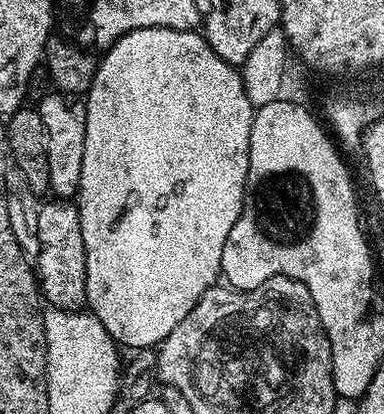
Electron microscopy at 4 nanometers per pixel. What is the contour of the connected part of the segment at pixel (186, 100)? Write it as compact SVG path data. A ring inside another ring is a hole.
M166 27L135 29L113 42L112 47L100 56L97 72L87 98L84 100L87 113L87 137L83 149L83 173L75 202L81 218L83 245L87 253L87 281L85 282L85 301L88 310L107 329L113 342L122 348L156 348L195 309L199 297L218 282L221 275L221 258L227 233L241 212L245 200L245 182L249 168L249 142L254 108L247 101L240 70L234 64L223 61L215 49L206 41L204 34L192 31L176 31Z

